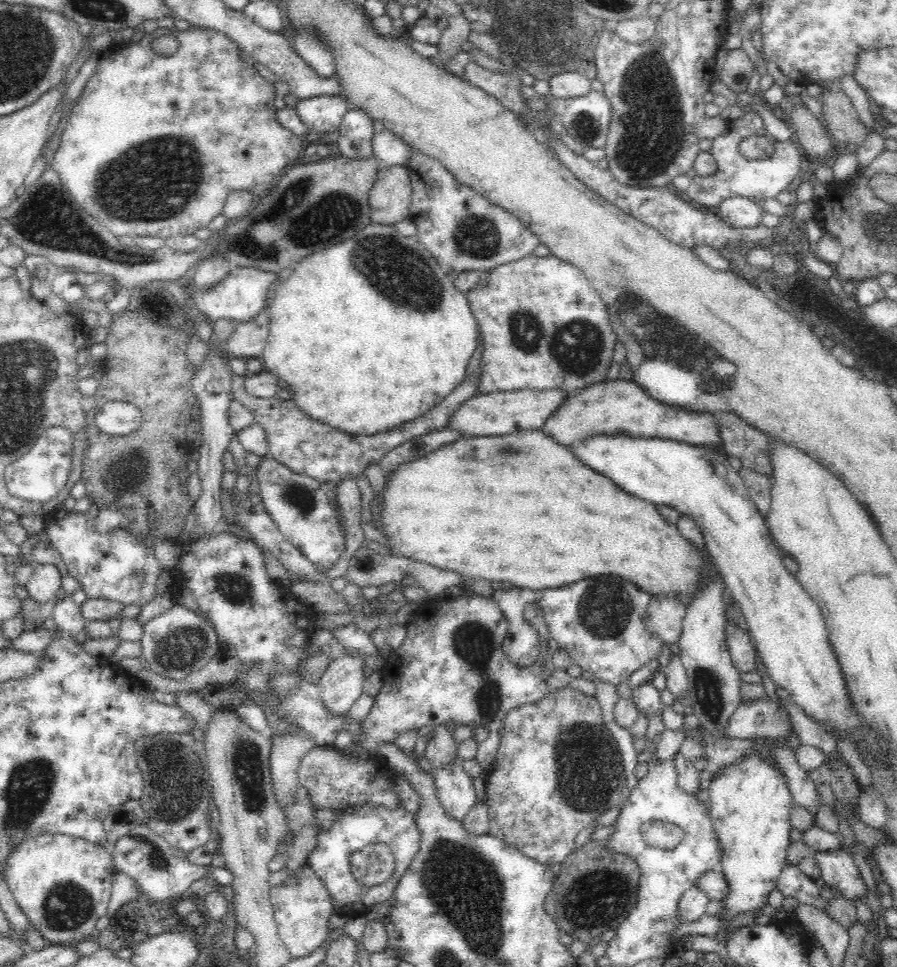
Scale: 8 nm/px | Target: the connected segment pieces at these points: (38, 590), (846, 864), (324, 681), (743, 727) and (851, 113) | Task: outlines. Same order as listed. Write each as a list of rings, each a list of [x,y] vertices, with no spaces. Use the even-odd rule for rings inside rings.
[[[35,564],[34,573],[25,585],[28,598],[36,603],[48,603],[57,596],[61,588],[61,575],[52,564]]]
[[[843,847],[828,851],[815,851],[811,856],[821,870],[821,877],[823,878],[824,885],[832,888],[838,895],[849,898],[852,901],[856,900],[856,896],[860,896],[860,898],[866,896],[866,884],[862,880],[862,877],[860,877],[860,872],[847,848]]]
[[[355,654],[330,660],[318,683],[322,705],[330,715],[346,715],[362,695],[362,664],[362,658]]]
[[[772,700],[738,706],[724,728],[726,738],[784,738],[793,726],[788,712]]]
[[[824,91],[823,95],[822,112],[828,123],[827,132],[830,132],[833,143],[844,146],[852,144],[858,149],[869,131],[860,121],[850,98],[843,91]]]

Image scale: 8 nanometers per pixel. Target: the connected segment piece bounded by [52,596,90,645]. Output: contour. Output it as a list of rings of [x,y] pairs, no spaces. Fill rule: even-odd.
[[[71,596],[58,599],[53,608],[52,616],[58,630],[74,637],[73,640],[79,645],[90,640],[85,629],[87,622],[82,617],[80,606],[73,602]]]

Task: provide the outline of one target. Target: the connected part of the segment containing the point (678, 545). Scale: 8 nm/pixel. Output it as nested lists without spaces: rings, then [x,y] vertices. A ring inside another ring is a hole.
[[[538,429],[502,436],[462,436],[454,442],[448,442],[417,460],[399,464],[389,475],[386,475],[381,494],[376,494],[374,501],[377,502],[377,513],[380,520],[380,524],[374,522],[374,527],[385,537],[384,545],[392,551],[391,554],[436,566],[439,570],[448,570],[468,579],[509,582],[513,587],[536,591],[544,590],[544,588],[562,587],[574,583],[576,580],[582,580],[582,578],[598,576],[598,574],[618,574],[634,583],[641,590],[648,592],[651,597],[680,595],[680,598],[683,598],[684,602],[688,604],[697,592],[699,583],[703,582],[703,574],[707,568],[705,560],[701,560],[701,552],[678,533],[678,527],[675,524],[670,524],[662,519],[655,504],[630,496],[624,490],[619,489],[608,477],[594,472],[582,461],[579,461],[570,448],[556,443],[552,437]]]

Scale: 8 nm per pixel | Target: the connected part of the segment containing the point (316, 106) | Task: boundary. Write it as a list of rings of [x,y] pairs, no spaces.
[[[318,96],[309,100],[302,99],[295,108],[309,131],[325,136],[339,130],[351,105],[340,96]]]

